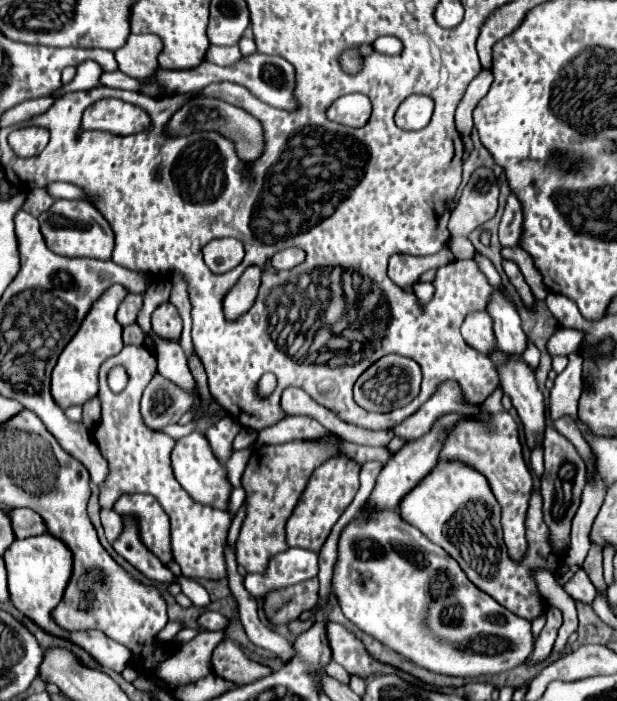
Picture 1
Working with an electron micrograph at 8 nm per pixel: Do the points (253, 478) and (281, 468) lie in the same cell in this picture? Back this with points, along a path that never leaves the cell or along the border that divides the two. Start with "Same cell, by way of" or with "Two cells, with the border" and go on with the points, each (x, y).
Same cell, by way of (263, 463)

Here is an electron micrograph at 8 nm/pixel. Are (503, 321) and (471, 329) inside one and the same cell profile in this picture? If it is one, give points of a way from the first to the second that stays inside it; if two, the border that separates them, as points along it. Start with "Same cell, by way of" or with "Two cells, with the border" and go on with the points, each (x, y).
Two cells, with the border (487, 311), (493, 320), (493, 335), (496, 337), (497, 349)

